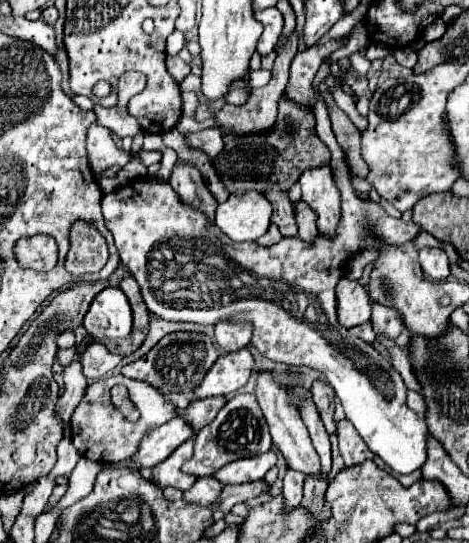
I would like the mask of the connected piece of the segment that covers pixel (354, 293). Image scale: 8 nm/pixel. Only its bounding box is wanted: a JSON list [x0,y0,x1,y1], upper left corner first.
[336,278,370,328]

